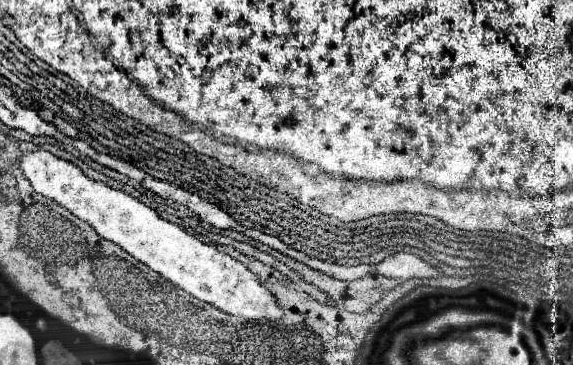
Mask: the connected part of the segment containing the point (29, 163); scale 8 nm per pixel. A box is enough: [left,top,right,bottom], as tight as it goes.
[20,150,282,320]

